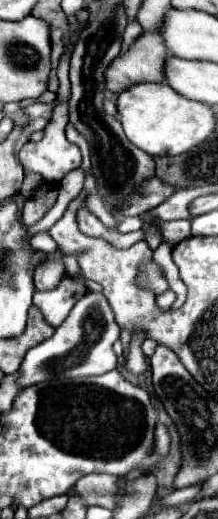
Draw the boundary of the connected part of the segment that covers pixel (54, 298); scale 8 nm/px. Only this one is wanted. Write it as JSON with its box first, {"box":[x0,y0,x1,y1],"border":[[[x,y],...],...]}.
{"box":[34,256,86,328],"border":[[[64,256],[64,266],[66,274],[56,290],[34,292],[34,304],[44,314],[44,320],[54,328],[64,322],[70,308],[76,304],[76,298],[80,298],[80,294],[86,290],[86,286],[78,280],[78,256]]]}

